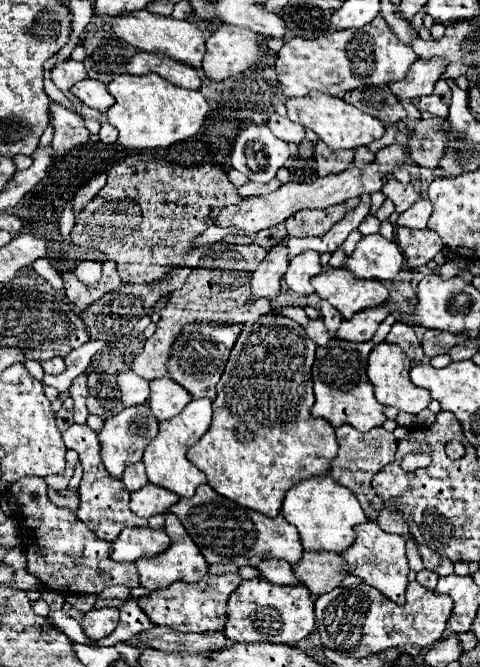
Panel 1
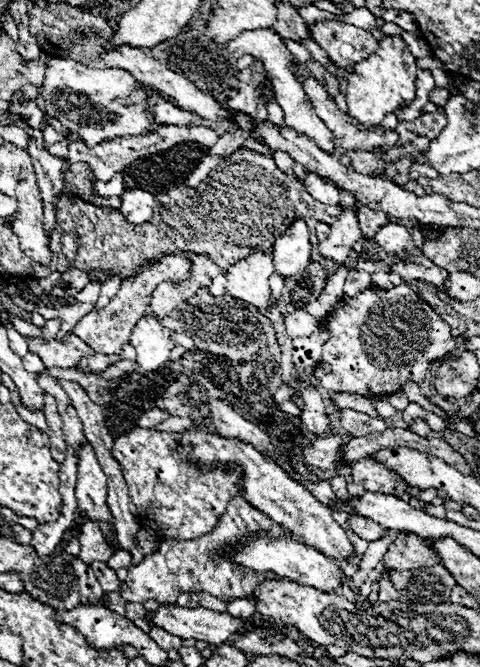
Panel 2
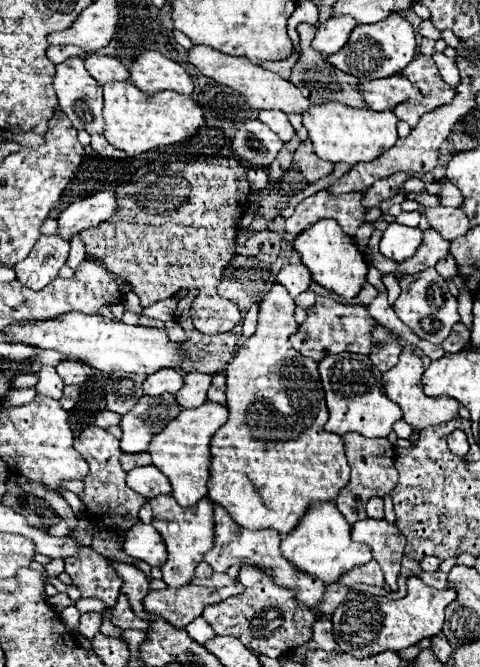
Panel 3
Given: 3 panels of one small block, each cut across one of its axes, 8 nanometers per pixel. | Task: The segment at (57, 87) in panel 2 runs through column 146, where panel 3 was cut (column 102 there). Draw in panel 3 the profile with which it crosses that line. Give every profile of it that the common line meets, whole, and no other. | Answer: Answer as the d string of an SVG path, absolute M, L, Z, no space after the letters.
M68 58L66 62L56 66L56 76L52 86L58 96L60 110L70 118L76 130L86 130L88 134L102 134L104 132L104 118L102 118L102 86L86 72L82 58Z

